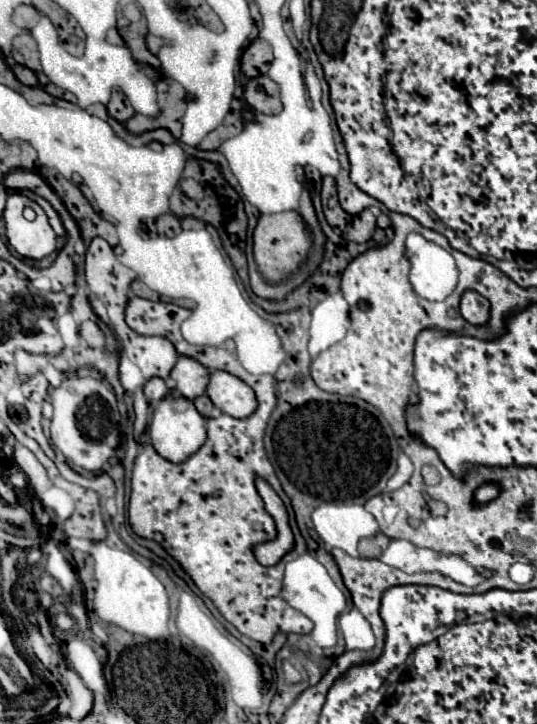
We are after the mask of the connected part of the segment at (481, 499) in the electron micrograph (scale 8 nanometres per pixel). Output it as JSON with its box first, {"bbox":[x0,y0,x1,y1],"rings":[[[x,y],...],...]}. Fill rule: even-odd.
{"bbox":[473,483,499,507],"rings":[[[483,483],[475,489],[475,495],[473,495],[473,503],[477,507],[481,505],[487,505],[491,503],[491,499],[497,499],[499,497],[499,483]]]}

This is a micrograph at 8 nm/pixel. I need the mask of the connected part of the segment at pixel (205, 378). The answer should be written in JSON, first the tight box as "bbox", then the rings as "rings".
{"bbox":[171,357,209,399],"rings":[[[179,357],[179,361],[175,363],[171,377],[177,383],[177,391],[187,397],[187,399],[195,399],[199,395],[205,393],[207,383],[209,383],[209,369],[203,367],[197,359],[191,357]]]}

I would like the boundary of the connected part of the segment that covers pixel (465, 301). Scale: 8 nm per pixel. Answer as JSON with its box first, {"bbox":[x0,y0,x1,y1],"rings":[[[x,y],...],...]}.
{"bbox":[461,291,489,325],"rings":[[[465,291],[461,297],[461,315],[471,325],[487,325],[489,307],[489,301],[475,291]]]}

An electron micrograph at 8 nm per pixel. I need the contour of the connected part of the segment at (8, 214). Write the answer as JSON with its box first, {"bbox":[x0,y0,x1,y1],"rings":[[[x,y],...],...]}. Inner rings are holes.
{"bbox":[3,193,57,259],"rings":[[[11,193],[3,211],[5,231],[11,247],[29,259],[43,259],[56,250],[57,236],[49,225],[45,211],[29,197],[21,193]],[[23,207],[31,207],[37,213],[35,221],[23,217]]]}

